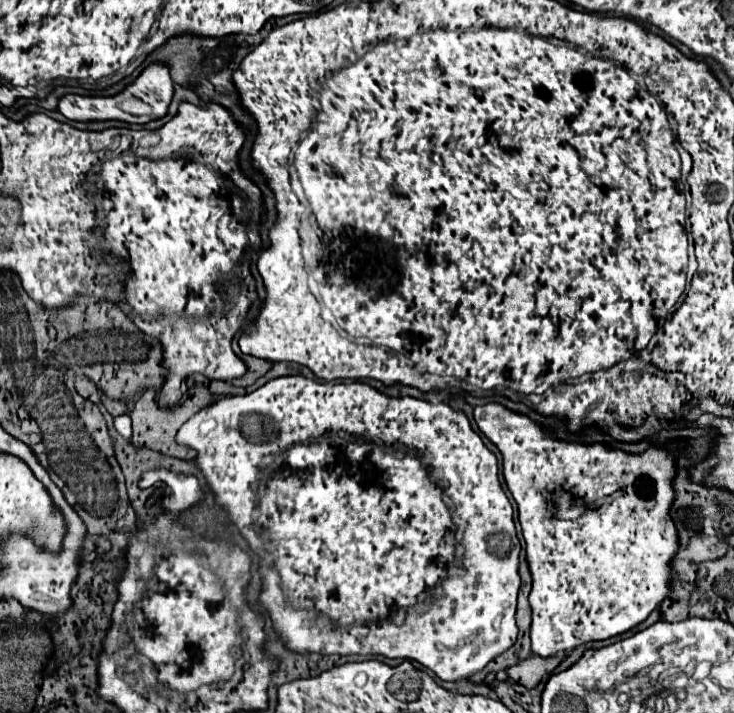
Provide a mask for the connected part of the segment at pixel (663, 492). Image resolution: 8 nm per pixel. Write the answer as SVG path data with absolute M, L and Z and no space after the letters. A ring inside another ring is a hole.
M487 403L487 405L481 405L481 407L475 407L475 423L477 423L479 431L489 441L493 441L497 445L497 449L501 451L501 455L503 455L503 477L505 477L505 483L507 483L507 487L509 487L509 491L511 491L511 495L517 503L517 509L519 509L519 521L521 521L521 527L523 527L525 543L527 543L525 559L527 559L531 579L533 579L533 587L531 587L531 593L529 593L529 603L531 603L531 609L533 609L533 623L531 623L531 649L533 649L533 653L539 655L539 657L551 657L551 655L557 655L557 653L571 651L571 649L585 645L589 641L603 641L603 639L621 635L621 633L633 629L635 625L639 625L641 621L645 621L647 615L659 605L659 601L663 601L663 597L667 597L667 593L671 591L669 589L669 573L671 573L669 565L671 565L673 555L679 549L679 537L675 533L675 525L673 525L671 515L669 515L669 507L671 507L671 501L673 501L673 475L675 475L675 461L673 461L671 451L651 447L643 455L629 455L629 453L623 453L623 451L617 451L617 449L607 449L605 445L579 445L579 443L559 441L559 439L553 439L549 433L545 433L529 417L513 413L499 403ZM555 489L569 489L577 499L581 499L583 503L593 503L595 507L585 511L575 521L559 521L559 519L555 519L553 507L549 503L551 491L555 491Z

